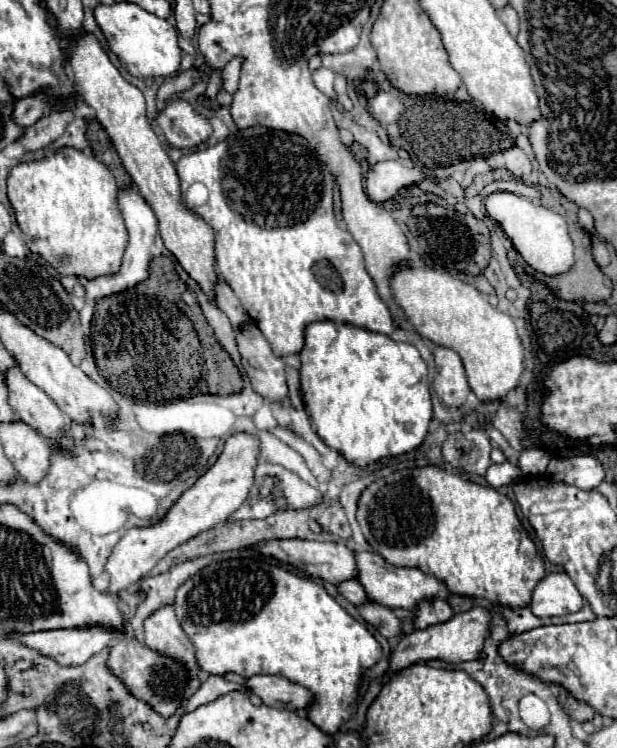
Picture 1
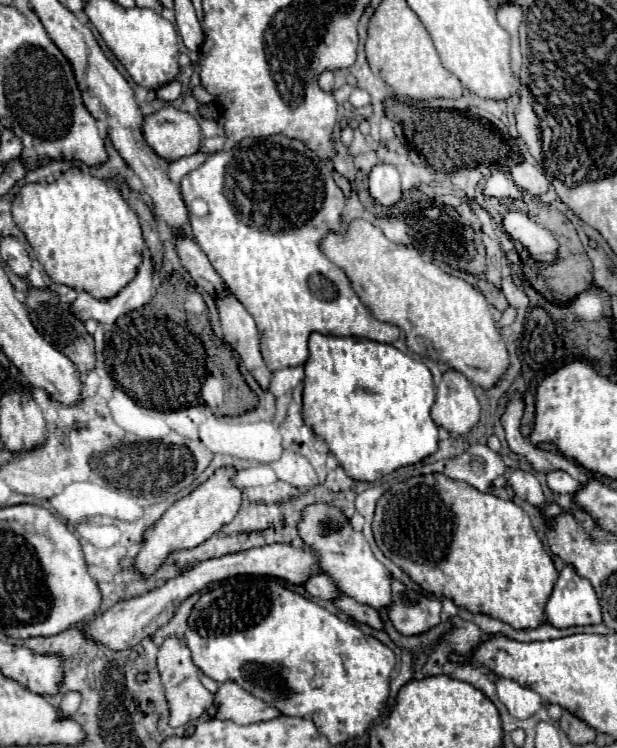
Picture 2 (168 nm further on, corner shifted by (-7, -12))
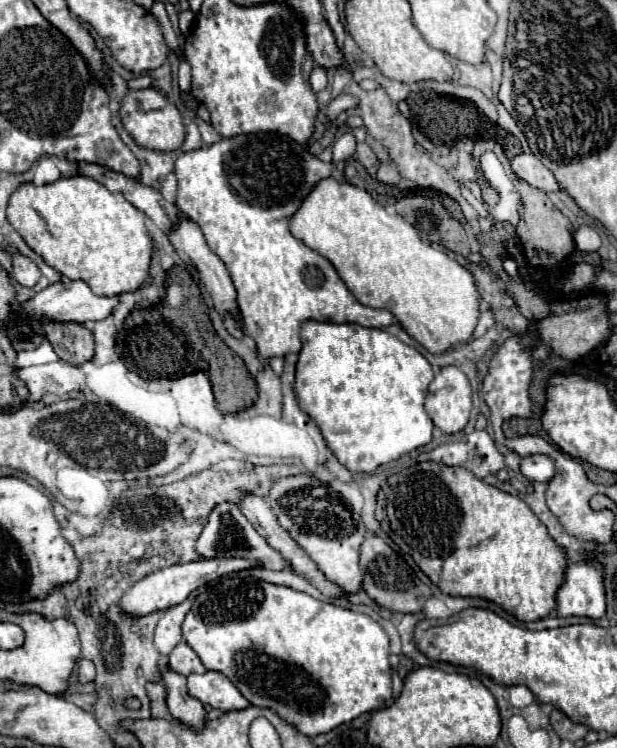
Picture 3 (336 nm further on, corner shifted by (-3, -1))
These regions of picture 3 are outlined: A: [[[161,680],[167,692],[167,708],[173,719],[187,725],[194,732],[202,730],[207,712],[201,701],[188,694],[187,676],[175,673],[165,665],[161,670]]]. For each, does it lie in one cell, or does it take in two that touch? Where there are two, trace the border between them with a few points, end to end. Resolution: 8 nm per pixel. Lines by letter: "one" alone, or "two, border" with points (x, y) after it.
A: one

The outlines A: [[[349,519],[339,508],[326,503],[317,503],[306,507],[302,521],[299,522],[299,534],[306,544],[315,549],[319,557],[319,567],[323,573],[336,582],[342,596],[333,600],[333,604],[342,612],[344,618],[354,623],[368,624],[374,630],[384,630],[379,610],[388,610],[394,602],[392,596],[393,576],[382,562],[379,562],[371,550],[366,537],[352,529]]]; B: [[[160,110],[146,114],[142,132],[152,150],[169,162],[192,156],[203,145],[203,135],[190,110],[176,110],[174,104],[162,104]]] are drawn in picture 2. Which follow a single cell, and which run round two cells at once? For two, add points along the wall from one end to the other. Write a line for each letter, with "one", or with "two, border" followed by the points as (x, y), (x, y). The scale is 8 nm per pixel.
A: two, border (342, 593), (361, 603), (371, 605), (377, 611)
B: one

